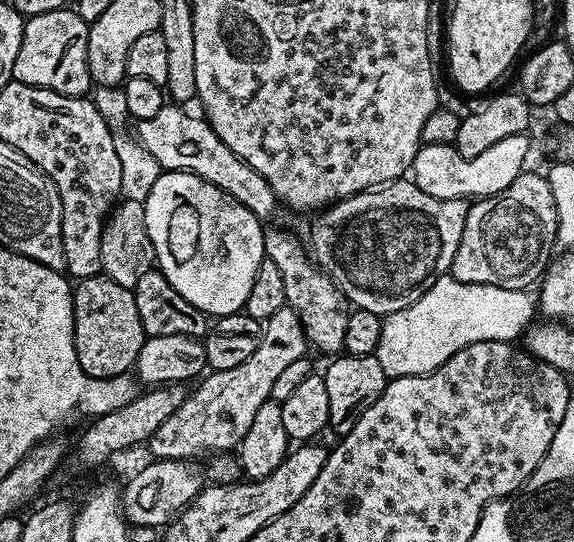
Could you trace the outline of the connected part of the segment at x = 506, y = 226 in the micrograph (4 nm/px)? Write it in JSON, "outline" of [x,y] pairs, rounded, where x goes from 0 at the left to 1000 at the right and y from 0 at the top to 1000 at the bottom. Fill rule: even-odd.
{"outline":[[[925,312],[915,314],[875,356],[828,369],[817,380],[805,445],[798,445],[798,467],[791,467],[786,513],[807,522],[845,522],[897,537],[925,531],[948,513],[948,502],[965,476],[970,424],[972,393],[965,386],[965,356],[958,356],[953,328],[946,321],[932,323]]]}

